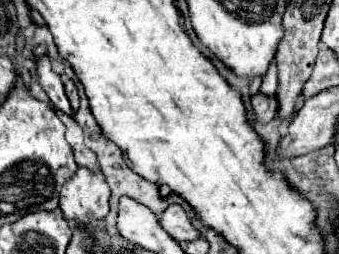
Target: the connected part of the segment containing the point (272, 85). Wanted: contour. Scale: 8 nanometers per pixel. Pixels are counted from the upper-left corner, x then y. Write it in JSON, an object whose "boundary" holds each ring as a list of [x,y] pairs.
{"boundary":[[[272,60],[272,62],[270,62],[270,66],[268,66],[268,72],[264,74],[264,80],[262,80],[260,92],[268,94],[268,96],[274,96],[274,94],[276,94],[276,86],[278,86],[278,74],[276,74],[276,60]]]}

